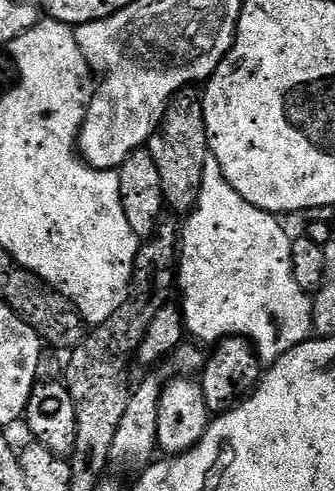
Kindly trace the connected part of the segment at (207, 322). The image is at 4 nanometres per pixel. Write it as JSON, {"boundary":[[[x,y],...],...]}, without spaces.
{"boundary":[[[205,159],[203,188],[195,200],[195,208],[186,214],[181,225],[181,244],[177,258],[177,293],[183,296],[181,312],[186,332],[196,342],[218,343],[224,337],[244,337],[255,348],[260,362],[270,363],[281,359],[293,347],[312,340],[312,298],[293,279],[291,262],[292,234],[283,230],[283,225],[274,213],[253,207],[223,178],[217,159]]]}

